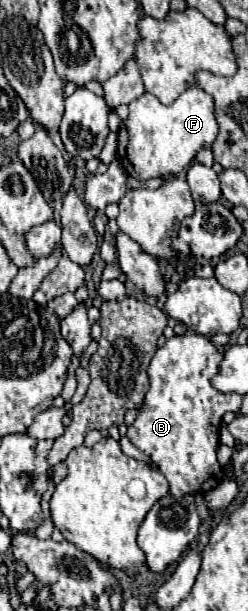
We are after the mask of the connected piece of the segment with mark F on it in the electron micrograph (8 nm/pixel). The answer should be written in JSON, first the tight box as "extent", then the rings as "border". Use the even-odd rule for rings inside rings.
{"extent":[118,85,218,181],"border":[[[196,85],[186,89],[172,105],[162,105],[154,95],[144,93],[128,109],[130,115],[118,135],[118,161],[128,175],[142,181],[182,173],[190,167],[196,151],[210,147],[218,135],[212,97]]]}

